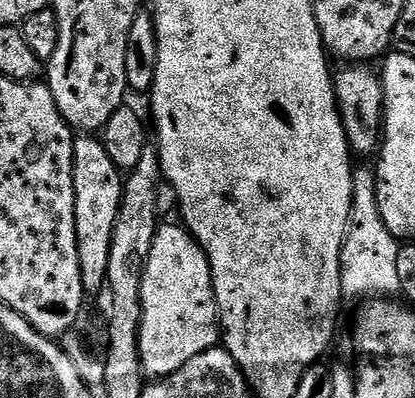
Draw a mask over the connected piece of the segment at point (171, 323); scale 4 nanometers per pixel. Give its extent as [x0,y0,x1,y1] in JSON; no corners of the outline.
[139,225,220,379]

